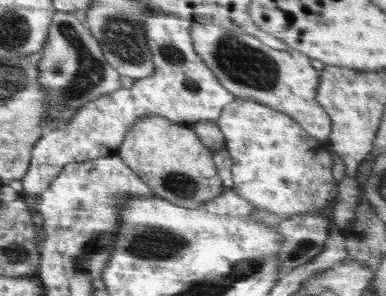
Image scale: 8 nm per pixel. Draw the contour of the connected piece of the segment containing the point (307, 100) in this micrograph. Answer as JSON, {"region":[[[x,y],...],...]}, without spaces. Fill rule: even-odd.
{"region":[[[193,22],[190,32],[196,54],[234,97],[253,99],[272,110],[284,113],[296,120],[308,134],[328,143],[332,123],[314,98],[321,72],[310,63],[311,59],[307,55],[292,49],[271,49],[252,35],[228,31],[218,25]]]}

